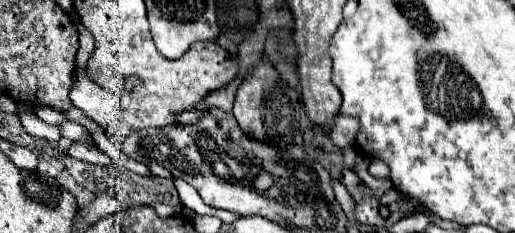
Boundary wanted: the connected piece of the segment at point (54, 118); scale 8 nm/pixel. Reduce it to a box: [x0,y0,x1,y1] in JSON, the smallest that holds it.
[36,108,68,124]

